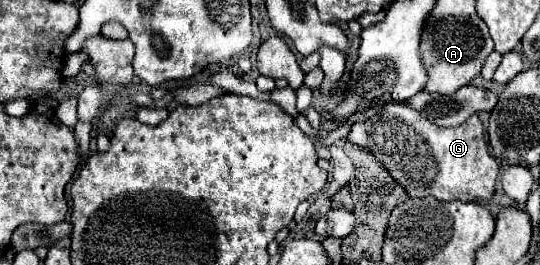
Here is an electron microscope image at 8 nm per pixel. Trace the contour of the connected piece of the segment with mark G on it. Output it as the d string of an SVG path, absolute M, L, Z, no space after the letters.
M390 103L364 123L354 123L348 141L374 151L390 175L402 183L410 197L434 197L438 201L490 199L496 189L500 165L484 143L484 127L476 115L458 127L438 127L408 105Z

